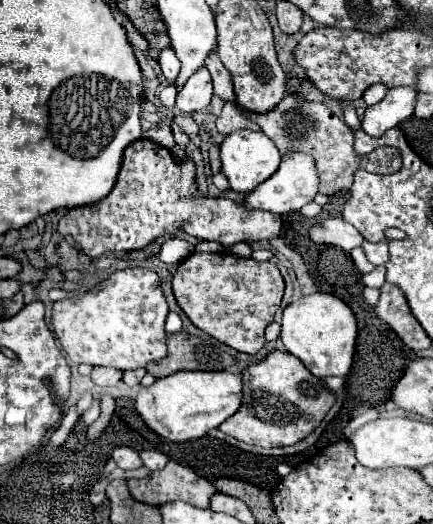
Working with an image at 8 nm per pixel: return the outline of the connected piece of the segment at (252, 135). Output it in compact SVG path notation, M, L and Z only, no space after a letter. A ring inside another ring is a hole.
M238 130L238 132L232 132L230 136L226 136L224 142L220 144L220 162L222 162L220 170L228 178L230 188L240 194L248 194L278 170L280 152L278 152L276 144L260 130L258 132Z

